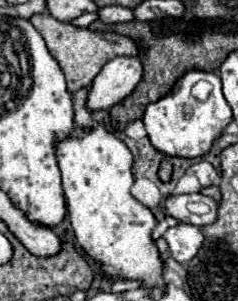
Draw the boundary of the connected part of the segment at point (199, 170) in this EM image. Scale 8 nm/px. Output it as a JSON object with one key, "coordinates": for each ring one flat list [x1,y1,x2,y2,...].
{"coordinates":[[199,161,199,163,191,165,187,169,187,175,195,175,199,179,201,187,211,187,213,183,217,183,217,177,219,177,217,169,209,161]]}

